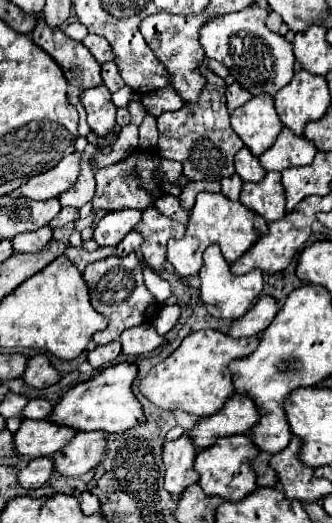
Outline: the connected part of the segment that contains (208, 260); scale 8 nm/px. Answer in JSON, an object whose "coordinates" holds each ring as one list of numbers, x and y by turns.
{"coordinates":[[211,244,205,252,203,252,203,268,199,272,199,278,201,278,201,300,203,304,207,306,209,314,215,316,215,318,241,318,255,302,255,298,261,294,263,290,263,274,261,270,251,270,251,274,245,274,245,276,235,276,231,274,229,270,229,264,227,260,223,258,219,246]]}

